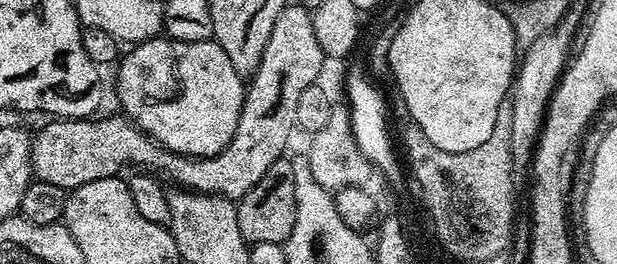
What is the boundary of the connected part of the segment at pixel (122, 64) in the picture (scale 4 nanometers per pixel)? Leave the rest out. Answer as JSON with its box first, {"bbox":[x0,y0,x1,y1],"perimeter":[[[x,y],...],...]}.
{"bbox":[117,36,244,158],"perimeter":[[[159,36],[146,42],[137,43],[127,49],[117,63],[118,102],[121,113],[153,138],[159,146],[177,154],[187,154],[190,158],[207,158],[219,154],[232,140],[236,124],[240,120],[244,97],[243,75],[232,68],[232,60],[216,41],[181,42],[175,38]]]}

